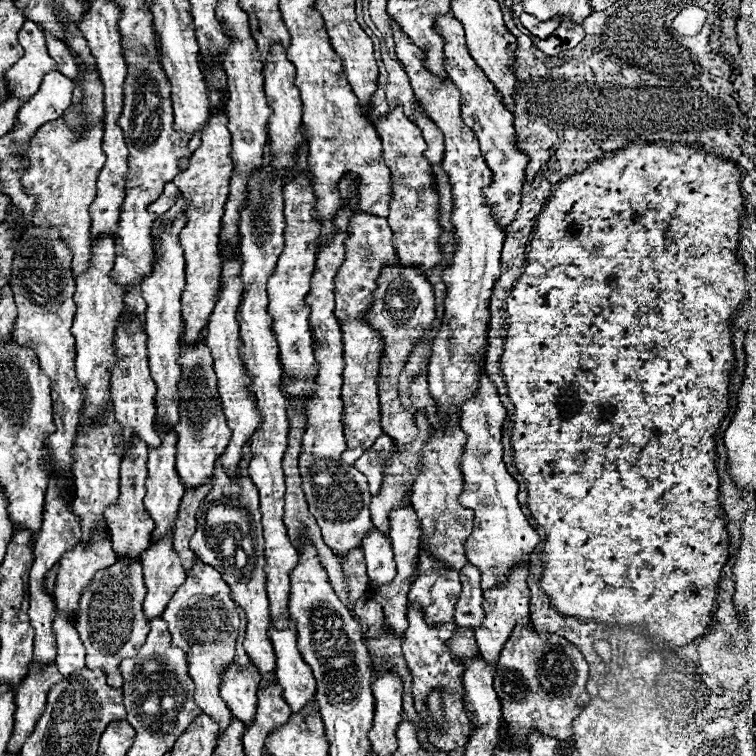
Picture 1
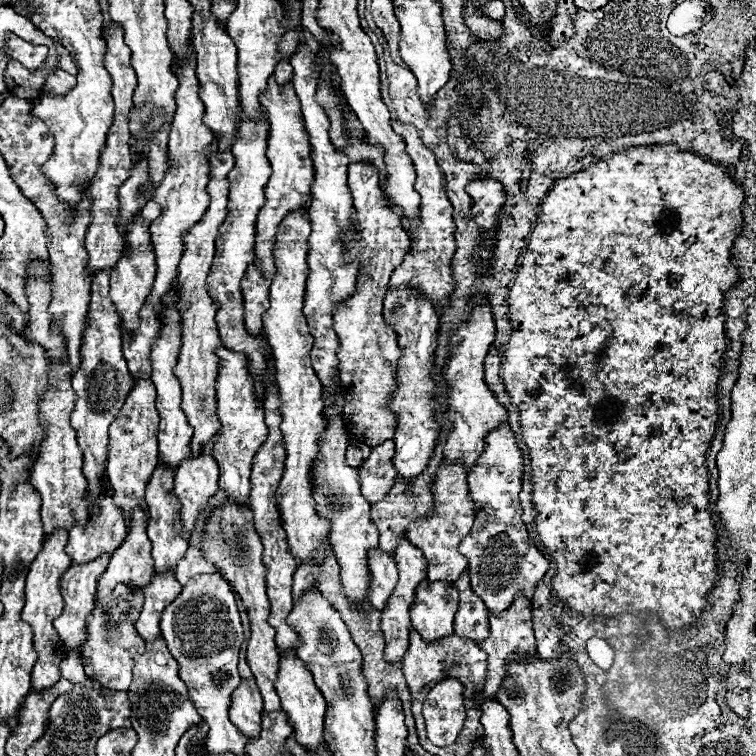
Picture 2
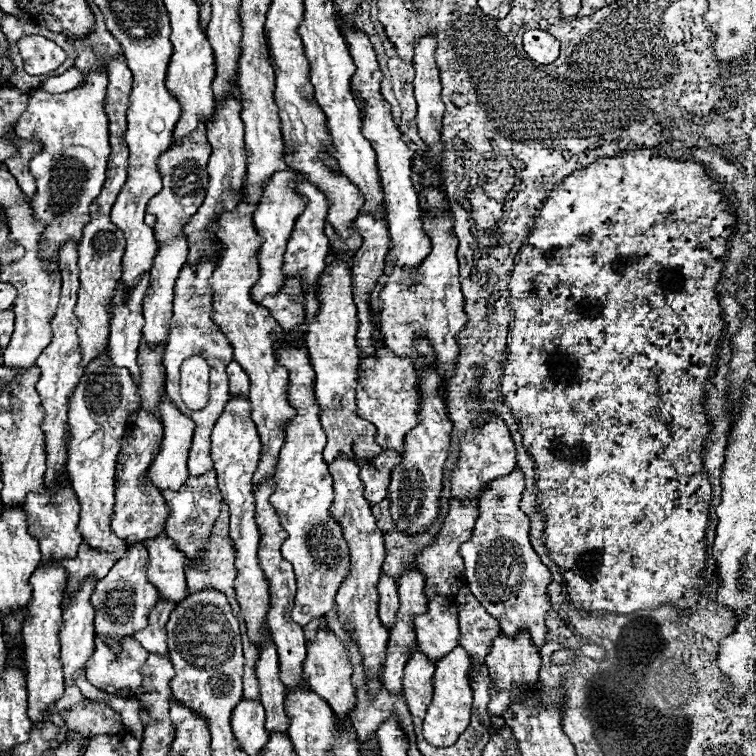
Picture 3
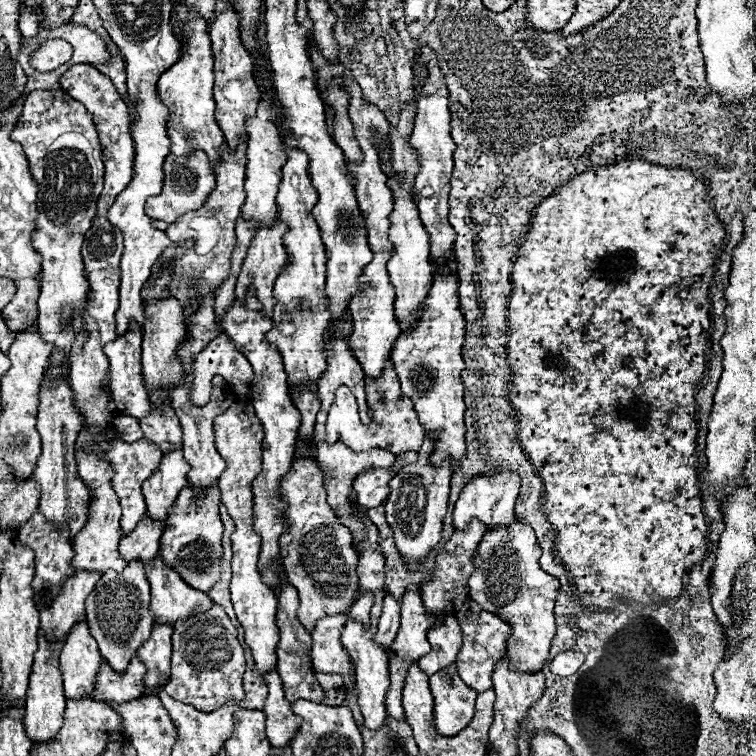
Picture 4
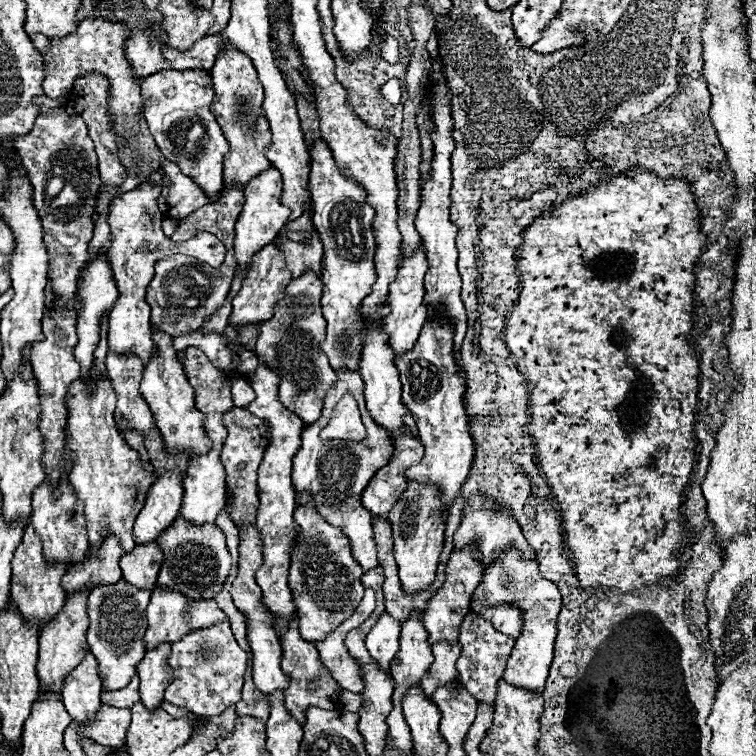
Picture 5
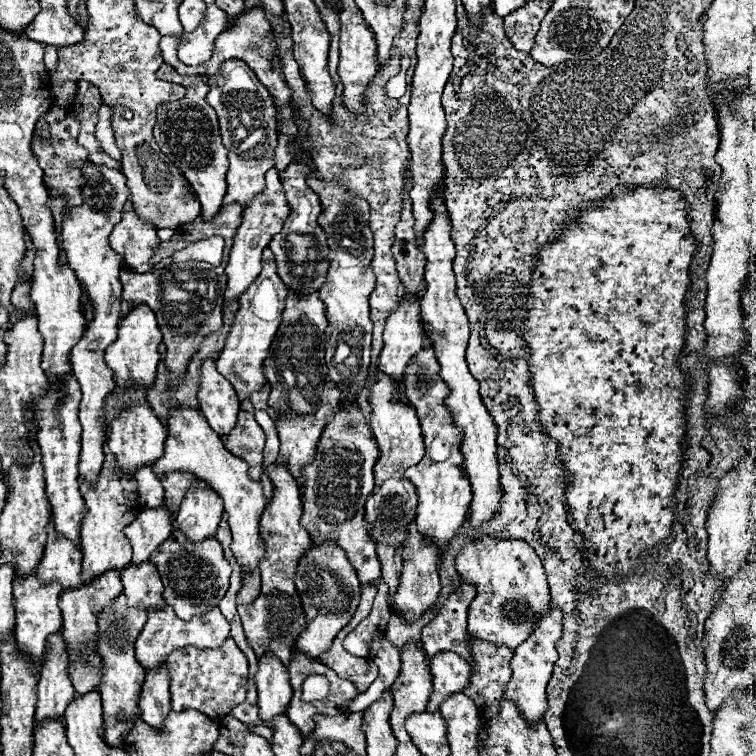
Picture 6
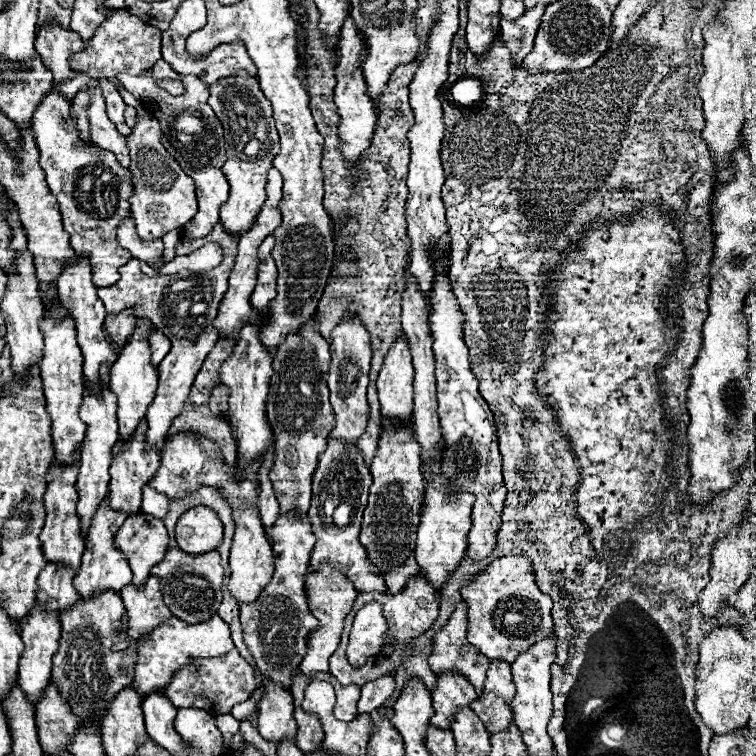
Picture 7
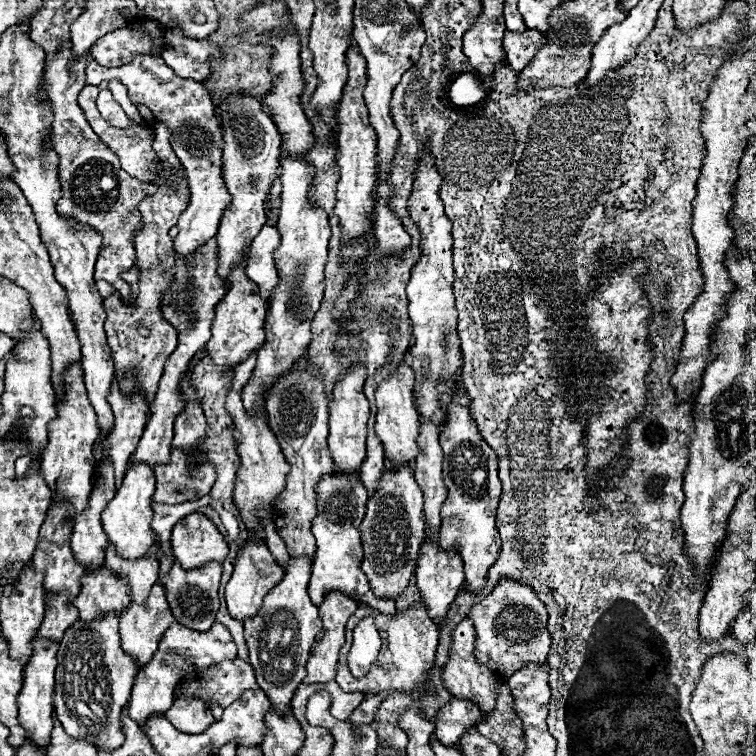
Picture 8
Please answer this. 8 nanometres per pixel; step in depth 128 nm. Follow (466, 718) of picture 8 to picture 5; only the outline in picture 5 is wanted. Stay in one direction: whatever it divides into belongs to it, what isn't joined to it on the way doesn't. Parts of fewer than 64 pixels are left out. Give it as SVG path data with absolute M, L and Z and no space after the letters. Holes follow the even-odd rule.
M440 642L440 644L432 646L432 654L434 654L434 664L430 666L428 674L424 676L424 680L420 684L424 690L424 696L428 700L432 700L434 690L438 690L440 686L446 686L448 682L458 680L456 662L460 658L460 646L458 644L448 646L446 642Z

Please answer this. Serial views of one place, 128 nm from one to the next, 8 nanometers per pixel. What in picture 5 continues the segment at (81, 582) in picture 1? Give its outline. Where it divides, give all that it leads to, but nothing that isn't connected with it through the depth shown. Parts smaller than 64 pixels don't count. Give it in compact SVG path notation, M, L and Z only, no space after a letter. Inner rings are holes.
M86 654L86 658L68 674L62 690L66 712L78 726L88 724L88 718L94 720L96 710L100 708L100 690L98 662L92 654Z

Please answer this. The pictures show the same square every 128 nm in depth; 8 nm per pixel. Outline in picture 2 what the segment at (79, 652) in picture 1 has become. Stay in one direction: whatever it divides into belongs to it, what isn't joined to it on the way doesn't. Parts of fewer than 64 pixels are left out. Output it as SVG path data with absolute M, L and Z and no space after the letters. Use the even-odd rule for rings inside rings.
M68 652L66 658L62 660L60 664L60 672L62 672L62 678L70 680L72 684L80 684L84 682L84 668L82 668L82 658L78 652Z

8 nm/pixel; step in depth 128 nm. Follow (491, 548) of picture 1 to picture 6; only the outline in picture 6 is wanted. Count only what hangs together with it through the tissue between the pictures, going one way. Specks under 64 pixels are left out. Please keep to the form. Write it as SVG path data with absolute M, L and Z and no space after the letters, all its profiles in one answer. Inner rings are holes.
M552 604L550 614L538 622L538 626L536 626L536 630L532 632L532 636L514 650L514 656L512 656L512 660L510 660L512 680L508 682L506 698L516 704L520 716L522 716L526 722L530 722L530 724L538 724L538 722L542 720L544 712L548 710L548 704L546 704L546 686L548 686L548 680L550 680L550 676L552 676L552 666L554 666L554 662L558 660L556 642L558 642L560 636L562 636L560 620L562 620L562 614L560 614L560 610Z

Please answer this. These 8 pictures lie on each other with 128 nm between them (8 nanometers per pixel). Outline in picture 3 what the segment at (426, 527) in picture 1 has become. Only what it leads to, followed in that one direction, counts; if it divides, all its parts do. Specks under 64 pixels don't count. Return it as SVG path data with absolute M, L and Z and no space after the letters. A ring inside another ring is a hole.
M452 498L450 500L450 514L446 516L446 520L444 520L444 524L442 524L442 528L440 528L434 544L428 546L426 550L422 550L416 556L416 568L426 578L426 596L428 598L434 598L434 596L454 598L458 594L460 586L466 584L466 578L464 578L464 560L458 554L458 550L460 550L460 544L468 542L468 538L472 536L476 518L478 518L478 506L476 506L476 502L468 502L464 506L456 498Z

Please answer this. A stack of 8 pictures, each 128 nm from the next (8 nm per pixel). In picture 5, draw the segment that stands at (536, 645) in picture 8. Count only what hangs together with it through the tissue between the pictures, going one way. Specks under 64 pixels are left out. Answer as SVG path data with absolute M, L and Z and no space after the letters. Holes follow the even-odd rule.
M482 494L470 496L470 502L464 510L462 524L454 534L454 548L464 550L464 546L476 546L480 550L480 560L482 560L484 570L492 564L492 560L496 560L500 554L504 554L510 546L516 546L524 558L536 558L536 552L528 546L526 538L522 536L520 526L510 518L510 514L502 512L502 510L492 510L492 508L494 508L494 504L488 502ZM472 602L470 610L474 614L478 614L480 618L484 618L486 622L490 622L496 630L500 630L502 634L508 634L510 638L518 638L520 630L522 630L522 612L518 606L514 604L500 604L500 606L482 606L480 602Z

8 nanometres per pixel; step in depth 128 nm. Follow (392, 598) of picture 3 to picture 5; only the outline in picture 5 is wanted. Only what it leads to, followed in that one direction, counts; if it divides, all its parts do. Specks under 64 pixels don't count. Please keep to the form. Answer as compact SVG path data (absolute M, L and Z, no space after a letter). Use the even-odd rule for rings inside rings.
M386 612L380 616L378 624L366 636L366 648L370 656L384 672L390 672L390 662L398 652L398 638L400 638L400 626Z

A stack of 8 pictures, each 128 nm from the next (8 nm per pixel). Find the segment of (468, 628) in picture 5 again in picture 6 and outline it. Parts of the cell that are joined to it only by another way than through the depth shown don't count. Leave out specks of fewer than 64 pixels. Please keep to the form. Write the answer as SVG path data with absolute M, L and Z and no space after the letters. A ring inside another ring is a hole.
M470 638L470 648L474 666L464 694L476 702L484 720L492 720L500 712L500 700L512 676L512 650L506 646L492 646L476 638Z

